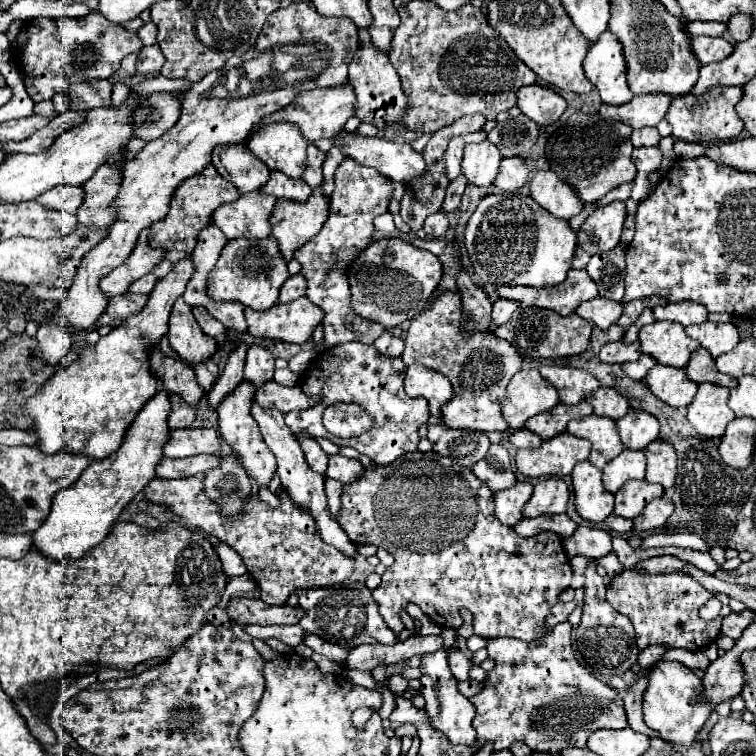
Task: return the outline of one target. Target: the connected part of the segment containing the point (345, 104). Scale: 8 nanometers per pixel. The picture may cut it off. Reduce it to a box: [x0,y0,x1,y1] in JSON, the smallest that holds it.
[251,84,355,142]

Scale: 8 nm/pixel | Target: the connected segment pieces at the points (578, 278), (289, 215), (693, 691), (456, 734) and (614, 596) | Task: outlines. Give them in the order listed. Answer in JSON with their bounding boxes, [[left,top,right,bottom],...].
[[494,270,597,316],[271,188,329,262],[643,660,713,746],[421,652,477,746],[607,574,731,652]]

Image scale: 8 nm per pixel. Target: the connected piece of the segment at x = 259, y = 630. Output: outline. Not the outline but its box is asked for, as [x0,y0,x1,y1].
[245,626,305,650]

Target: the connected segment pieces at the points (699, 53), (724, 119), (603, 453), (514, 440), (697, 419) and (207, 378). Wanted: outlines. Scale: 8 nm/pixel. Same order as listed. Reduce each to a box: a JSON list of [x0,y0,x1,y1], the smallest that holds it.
[[691,36,733,64],[667,88,743,142],[567,414,623,468],[509,428,543,450],[687,384,735,438],[193,360,219,392]]

